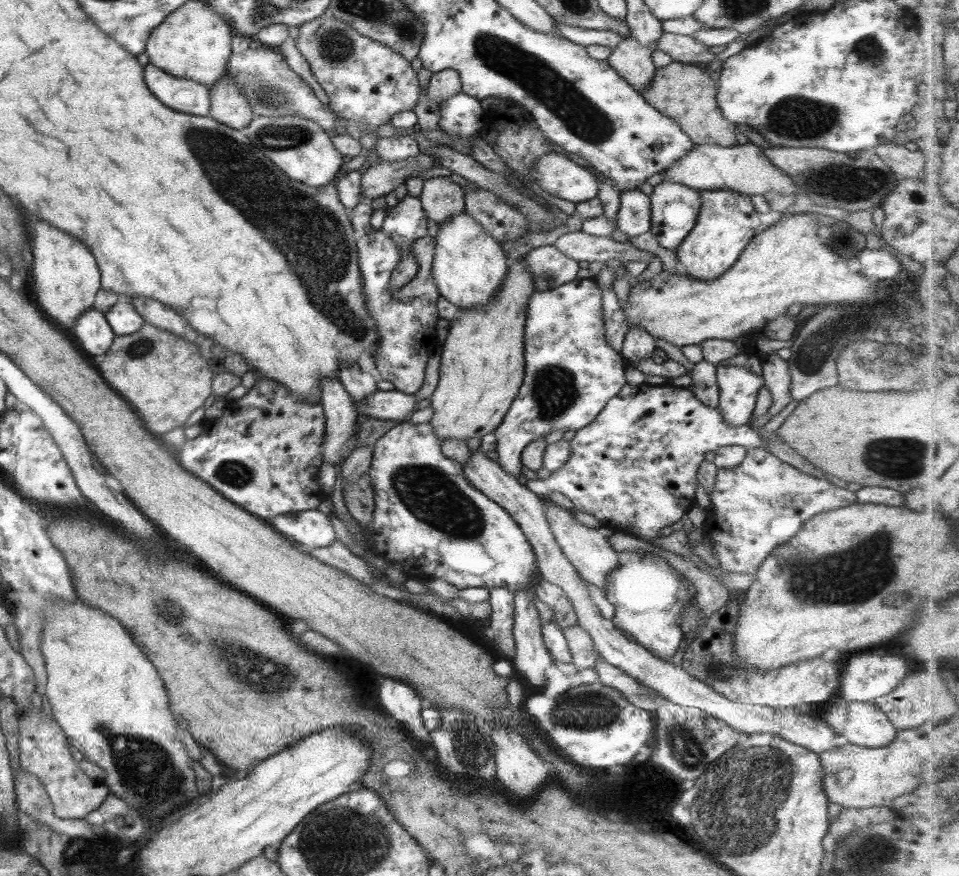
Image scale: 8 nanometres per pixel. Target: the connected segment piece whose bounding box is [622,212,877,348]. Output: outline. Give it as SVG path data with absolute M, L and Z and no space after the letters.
M784 213L772 224L765 229L758 230L758 233L753 235L753 238L747 243L747 246L741 251L741 254L737 257L737 260L730 266L723 274L720 274L713 280L700 280L697 278L691 278L687 274L678 274L677 272L673 275L668 275L665 271L659 271L652 279L647 281L636 282L630 287L628 302L626 306L622 307L624 315L626 316L625 324L627 328L631 330L631 327L641 327L641 330L645 330L653 340L664 340L669 344L681 348L681 346L696 345L699 346L699 342L703 340L729 340L733 341L735 338L740 336L751 336L756 332L761 332L762 329L774 318L777 318L780 314L786 312L787 308L791 304L831 304L831 302L861 302L865 300L867 296L873 296L877 288L871 286L872 283L859 273L851 270L850 262L841 258L838 254L835 254L825 244L824 240L817 237L817 219L812 213Z

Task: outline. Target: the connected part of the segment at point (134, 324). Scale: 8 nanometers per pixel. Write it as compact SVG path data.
M117 300L106 312L103 313L107 325L116 336L129 336L140 330L144 320L133 308L129 300Z

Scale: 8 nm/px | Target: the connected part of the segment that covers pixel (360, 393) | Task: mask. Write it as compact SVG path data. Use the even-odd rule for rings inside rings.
M341 363L338 366L338 382L343 386L345 392L349 394L349 397L352 398L353 404L358 403L377 389L373 376L361 372L357 363L352 365Z

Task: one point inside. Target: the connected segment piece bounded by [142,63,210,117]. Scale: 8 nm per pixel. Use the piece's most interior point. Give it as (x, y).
(185, 96)

